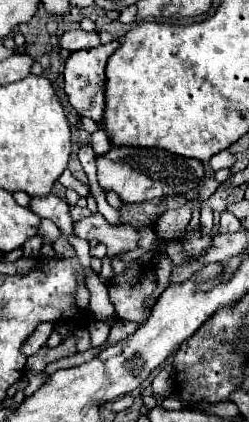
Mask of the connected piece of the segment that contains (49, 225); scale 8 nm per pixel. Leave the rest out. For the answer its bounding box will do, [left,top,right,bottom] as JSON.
[38,219,66,243]

